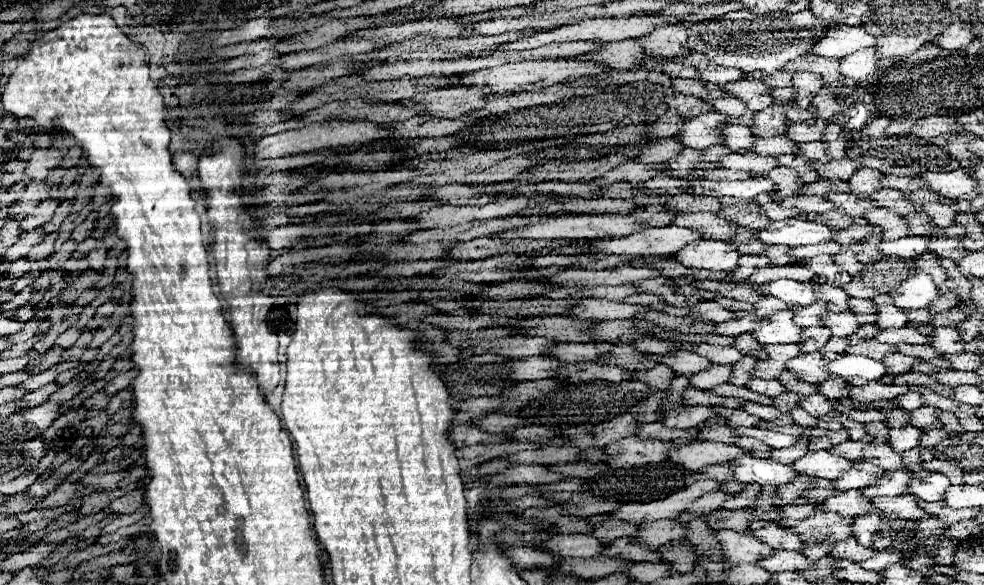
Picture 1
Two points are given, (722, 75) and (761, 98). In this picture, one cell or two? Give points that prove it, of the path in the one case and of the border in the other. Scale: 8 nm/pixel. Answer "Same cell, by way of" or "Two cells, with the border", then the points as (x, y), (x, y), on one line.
Two cells, with the border (723, 87), (726, 84), (729, 84), (730, 82), (736, 82), (736, 80), (744, 79), (745, 77), (750, 76)

